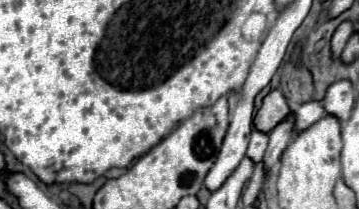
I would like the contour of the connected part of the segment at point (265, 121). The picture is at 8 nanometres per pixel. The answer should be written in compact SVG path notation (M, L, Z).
M271 89L255 114L255 129L261 133L271 133L271 129L285 121L289 115L291 109L287 107L287 99L283 97L283 93L279 89Z

